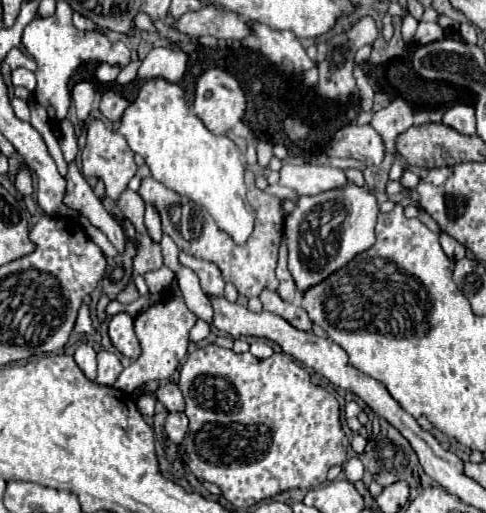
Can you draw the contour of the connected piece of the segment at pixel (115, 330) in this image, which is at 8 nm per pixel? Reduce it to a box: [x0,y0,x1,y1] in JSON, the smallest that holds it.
[108,314,138,358]

